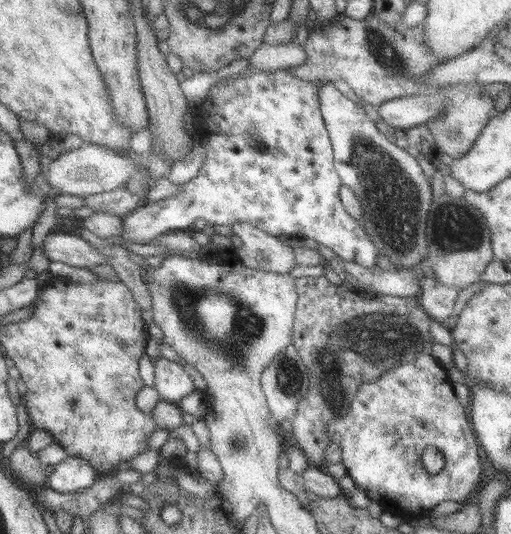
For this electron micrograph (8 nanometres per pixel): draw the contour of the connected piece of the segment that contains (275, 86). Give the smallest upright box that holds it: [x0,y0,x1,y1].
[122,68,380,270]

